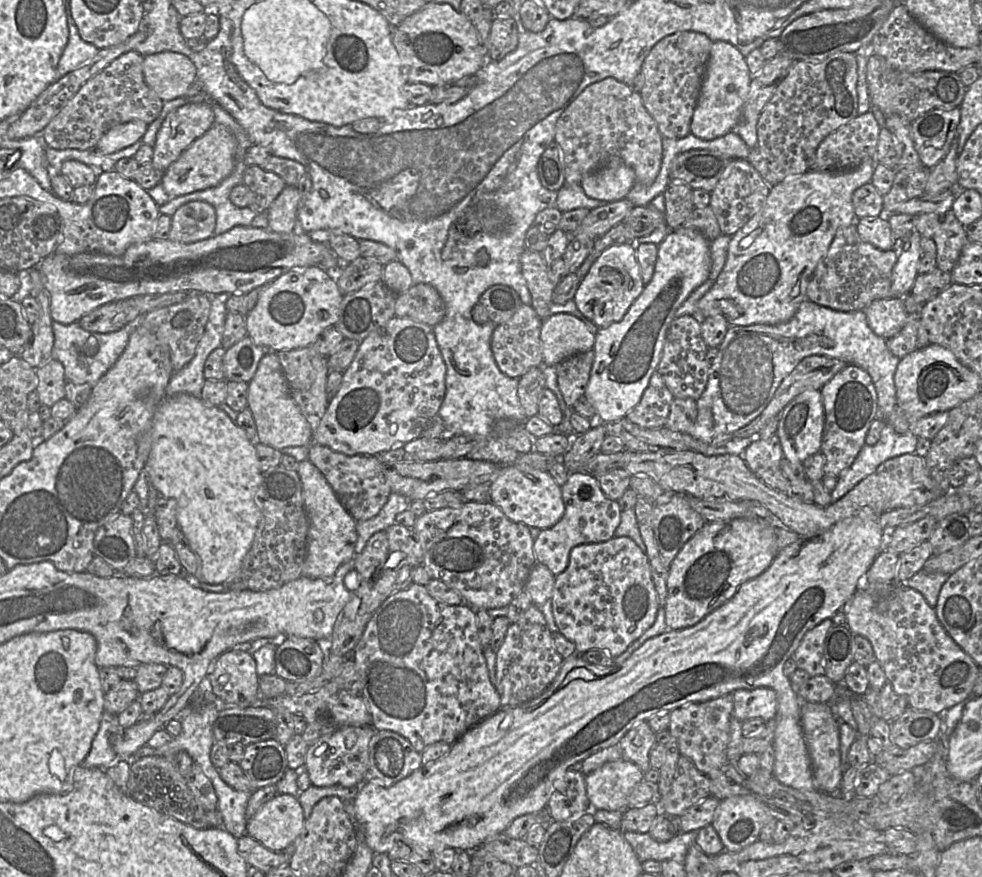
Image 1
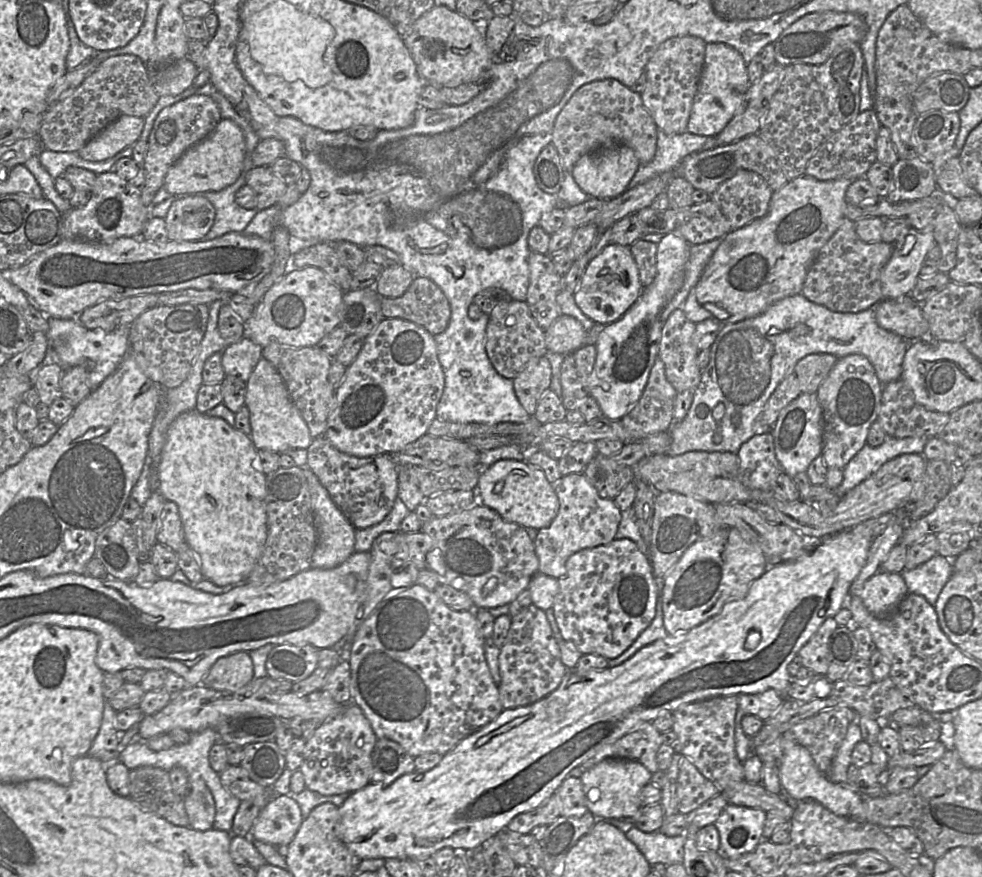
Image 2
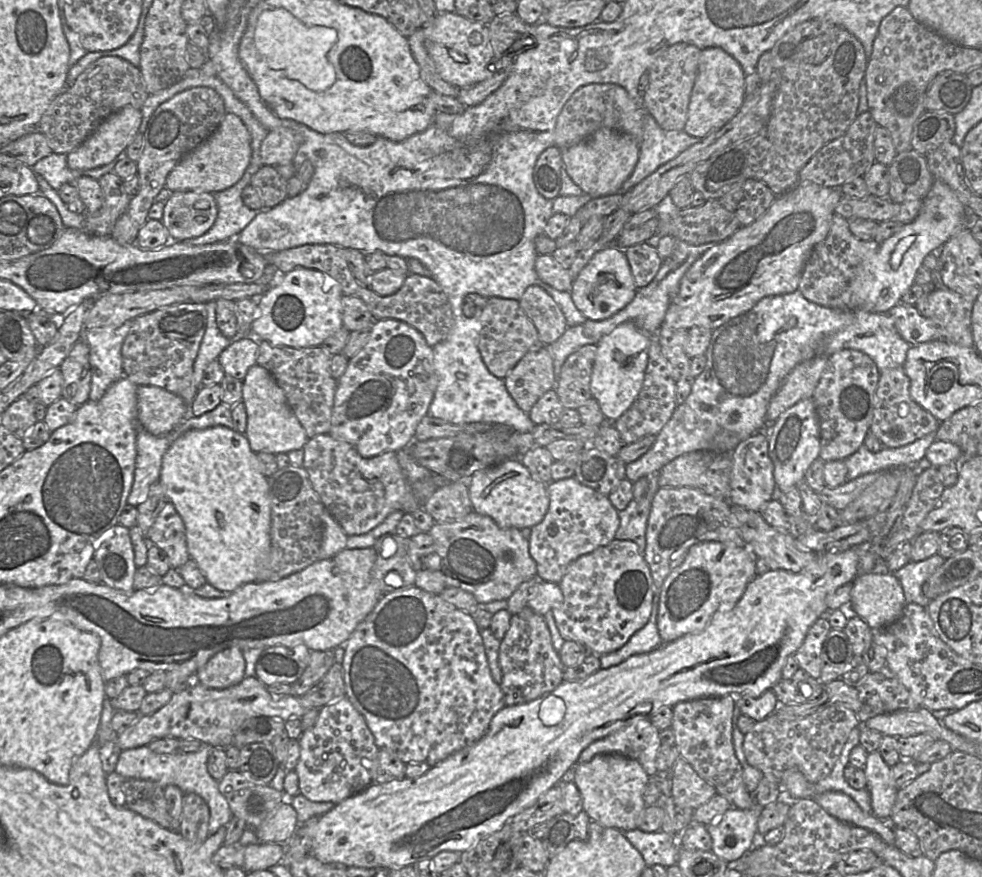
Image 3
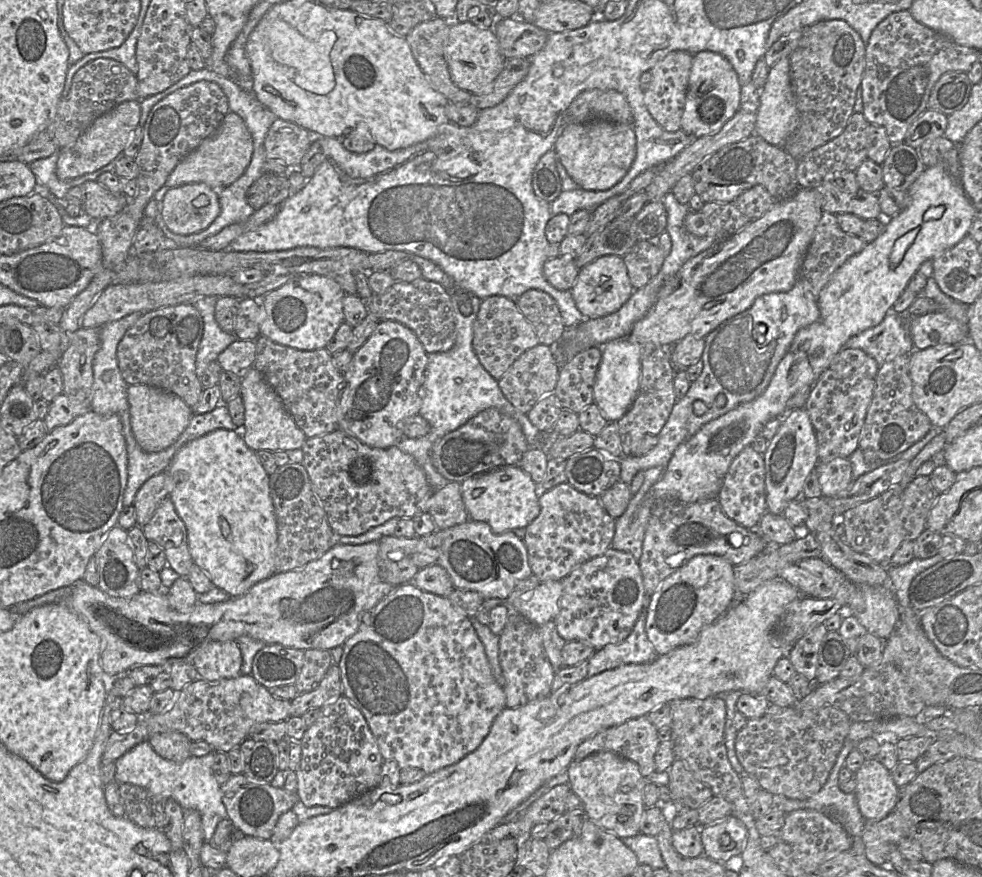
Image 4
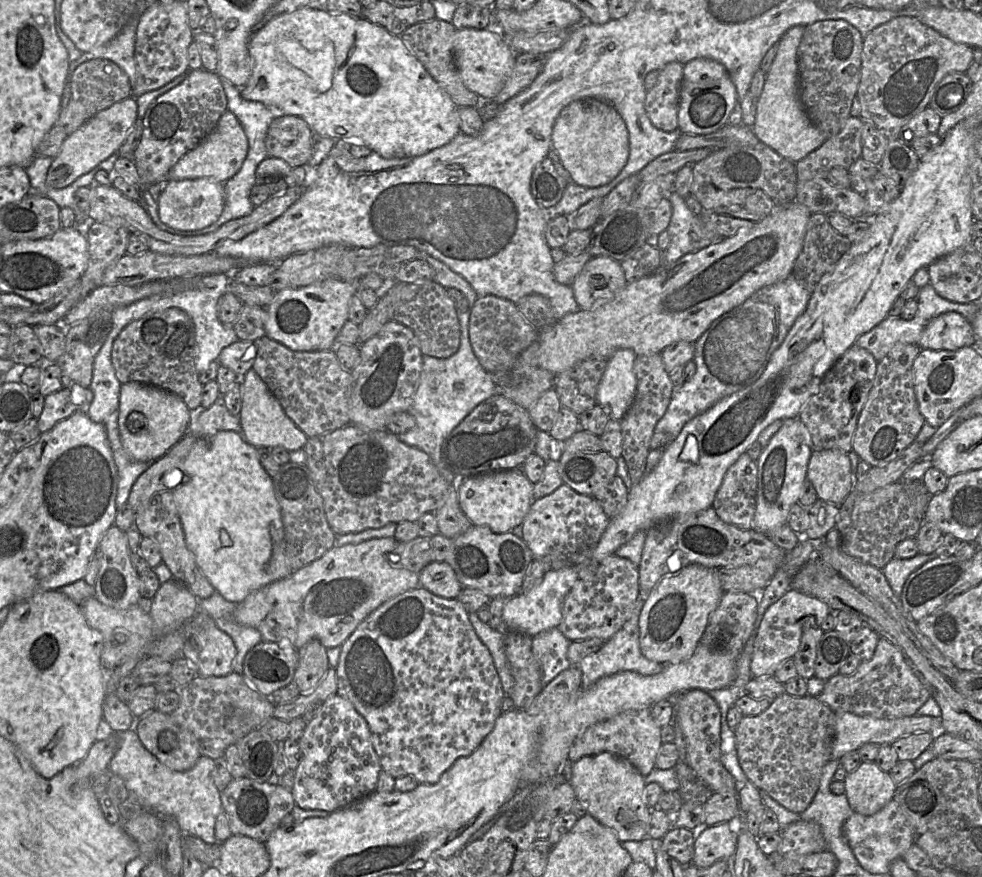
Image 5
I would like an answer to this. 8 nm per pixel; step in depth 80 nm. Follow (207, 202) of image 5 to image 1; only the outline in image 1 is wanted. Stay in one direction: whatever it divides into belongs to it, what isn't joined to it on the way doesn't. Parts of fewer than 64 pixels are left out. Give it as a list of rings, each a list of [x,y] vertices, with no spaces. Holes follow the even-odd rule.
[[[190,201],[171,216],[168,240],[189,244],[214,236],[215,209],[204,201]]]

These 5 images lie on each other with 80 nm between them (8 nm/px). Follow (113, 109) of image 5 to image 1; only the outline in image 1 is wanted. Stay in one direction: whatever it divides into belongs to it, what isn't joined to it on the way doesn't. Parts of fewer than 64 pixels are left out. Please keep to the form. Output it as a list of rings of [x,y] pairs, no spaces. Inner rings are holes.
[[[141,120],[116,125],[101,137],[95,149],[104,155],[120,151],[141,140],[147,130],[147,126]]]

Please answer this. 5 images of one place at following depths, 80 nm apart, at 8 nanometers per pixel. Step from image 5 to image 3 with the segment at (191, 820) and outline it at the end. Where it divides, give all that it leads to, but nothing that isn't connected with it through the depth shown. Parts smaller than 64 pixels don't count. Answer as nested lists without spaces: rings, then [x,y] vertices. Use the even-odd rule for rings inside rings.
[[[203,744],[196,752],[178,751],[171,754],[159,754],[152,751],[148,745],[122,750],[119,753],[115,771],[125,779],[135,778],[150,780],[165,788],[175,785],[184,794],[195,793],[202,797],[210,810],[208,834],[215,834],[221,826],[227,825],[233,816],[226,798],[219,790],[219,782],[207,770],[207,762],[214,747]]]

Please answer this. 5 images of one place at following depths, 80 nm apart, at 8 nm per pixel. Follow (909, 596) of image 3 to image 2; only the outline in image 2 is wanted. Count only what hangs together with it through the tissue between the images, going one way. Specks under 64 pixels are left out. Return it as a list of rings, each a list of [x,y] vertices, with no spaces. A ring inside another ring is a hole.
[[[936,554],[914,569],[904,569],[901,575],[910,593],[923,596],[934,607],[953,573],[952,560]]]

